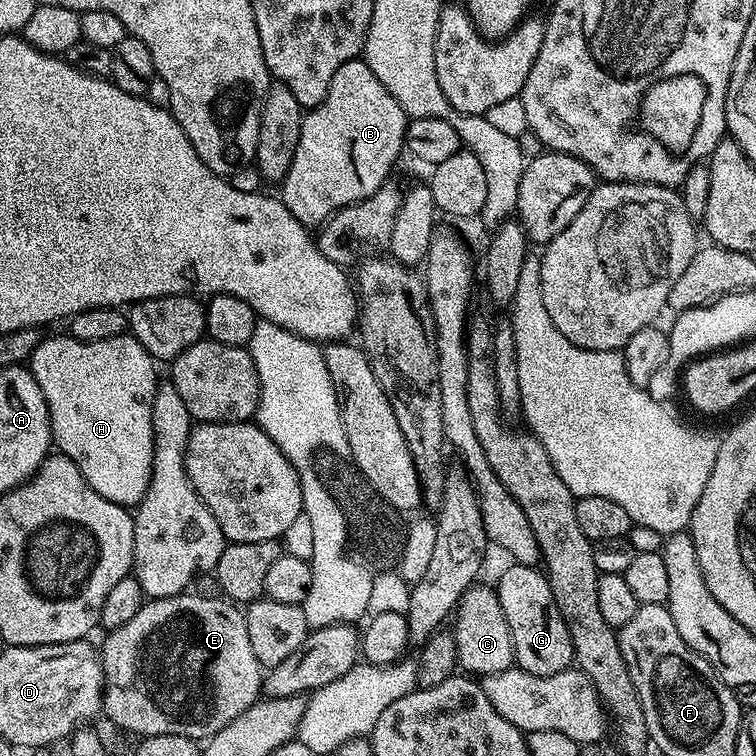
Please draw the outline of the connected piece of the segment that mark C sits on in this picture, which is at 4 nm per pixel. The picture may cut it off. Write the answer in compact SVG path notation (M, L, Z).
M472 585L464 592L454 613L453 636L456 644L456 657L459 667L474 676L492 675L504 672L515 665L513 638L501 600L495 589L489 585Z

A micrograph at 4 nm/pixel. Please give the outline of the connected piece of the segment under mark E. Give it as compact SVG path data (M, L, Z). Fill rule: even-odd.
M167 596L161 600L149 599L140 607L138 614L126 622L126 626L118 626L107 633L104 640L104 648L99 649L100 665L104 668L104 707L103 715L108 715L108 720L112 724L117 724L120 728L125 728L128 732L133 732L136 738L146 736L157 736L158 734L178 734L179 736L189 736L191 740L200 742L205 738L212 737L216 732L222 730L228 723L238 718L240 714L247 710L252 704L261 699L262 696L262 669L258 658L254 658L254 650L250 647L250 634L246 634L246 622L243 611L236 606L228 606L223 612L216 605L216 600L212 596Z

